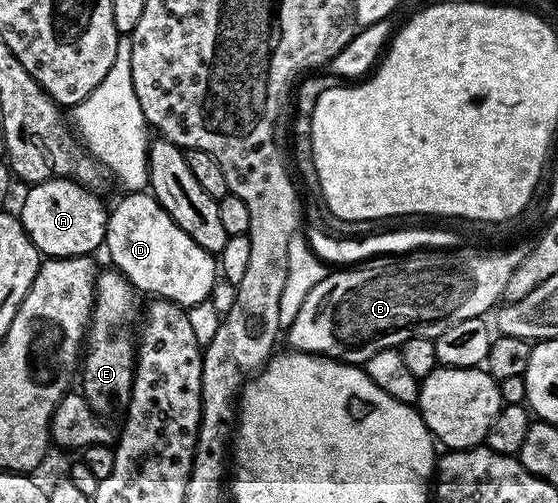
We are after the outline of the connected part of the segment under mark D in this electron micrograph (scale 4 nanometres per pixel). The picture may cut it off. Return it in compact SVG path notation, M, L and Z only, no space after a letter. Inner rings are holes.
M130 191L122 196L124 197L117 203L116 207L114 208L113 206L111 208L106 221L106 240L104 242L104 249L105 252L108 251L108 255L111 259L109 262L118 269L119 272L125 274L126 278L130 281L130 284L143 294L145 294L144 292L150 293L149 296L165 301L171 301L185 309L192 308L202 301L209 300L209 297L212 295L210 293L214 287L214 283L216 279L218 280L218 268L215 256L211 253L206 253L202 247L194 243L192 239L189 239L187 233L182 232L179 225L171 219L171 216L168 215L162 207L160 207L158 201L155 200L152 193L148 191Z

